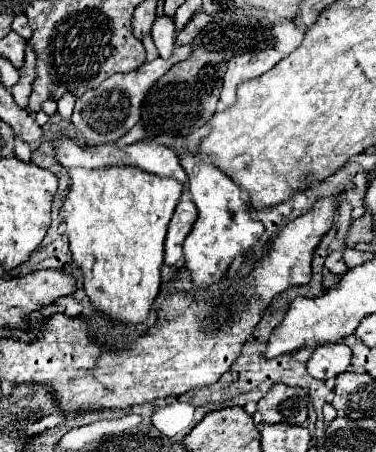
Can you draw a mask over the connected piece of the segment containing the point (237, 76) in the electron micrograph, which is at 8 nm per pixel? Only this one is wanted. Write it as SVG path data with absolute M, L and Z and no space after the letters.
M267 48L267 50L255 50L255 52L245 52L243 56L235 56L229 62L229 68L225 72L223 78L223 90L221 90L221 106L229 108L235 104L237 96L237 86L245 80L257 78L261 74L265 74L267 70L271 70L279 60L281 60L281 52L277 52L275 48Z

